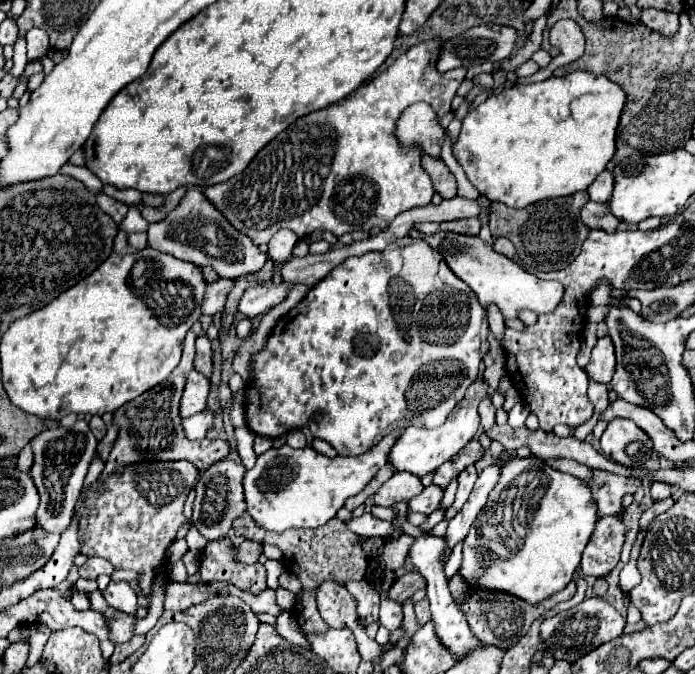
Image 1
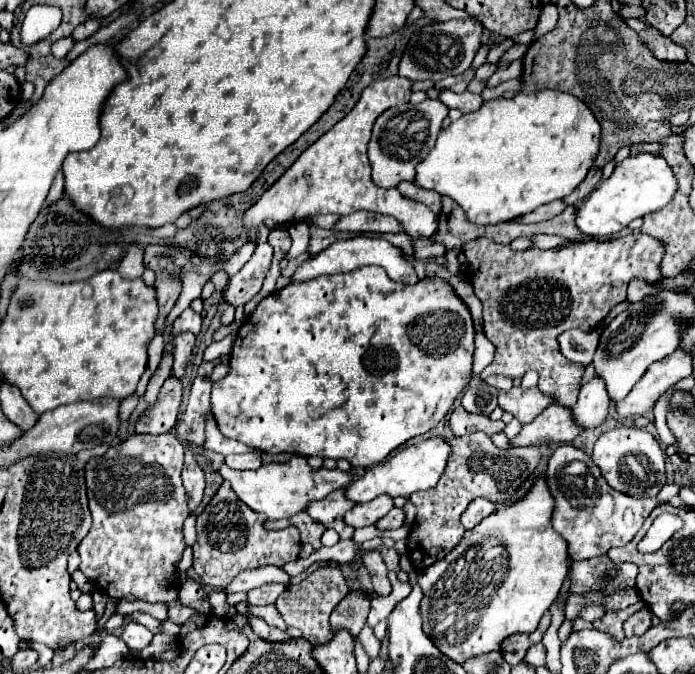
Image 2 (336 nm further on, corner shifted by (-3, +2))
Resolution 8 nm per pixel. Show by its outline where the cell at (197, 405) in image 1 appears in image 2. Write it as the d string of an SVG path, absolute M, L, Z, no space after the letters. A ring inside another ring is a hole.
M168 378L160 388L158 400L146 408L138 422L134 424L136 434L164 434L168 432L178 414L178 406L182 400L182 384L178 378Z

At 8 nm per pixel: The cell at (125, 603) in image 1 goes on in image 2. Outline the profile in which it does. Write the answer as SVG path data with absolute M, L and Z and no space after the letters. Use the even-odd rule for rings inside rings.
M130 622L126 628L124 628L124 634L122 634L122 640L126 642L126 646L134 652L140 652L144 650L150 642L152 642L152 632L144 626L140 626L138 622Z

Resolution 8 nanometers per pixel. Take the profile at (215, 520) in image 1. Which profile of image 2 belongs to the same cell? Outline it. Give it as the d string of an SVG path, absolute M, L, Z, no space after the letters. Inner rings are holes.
M224 482L204 512L196 518L198 540L194 548L194 572L200 582L212 590L226 588L236 574L250 568L260 566L284 566L290 560L296 560L300 554L300 538L296 526L288 526L284 530L268 532L264 528L264 514L256 514L248 510L240 498L236 498L234 490Z

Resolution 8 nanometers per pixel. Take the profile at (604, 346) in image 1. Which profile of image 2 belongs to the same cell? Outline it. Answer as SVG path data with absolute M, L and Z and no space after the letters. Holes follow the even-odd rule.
M594 376L590 384L586 384L580 390L576 406L570 408L572 420L584 430L592 430L606 420L608 406L610 406L610 398L606 394L606 386L600 378Z

